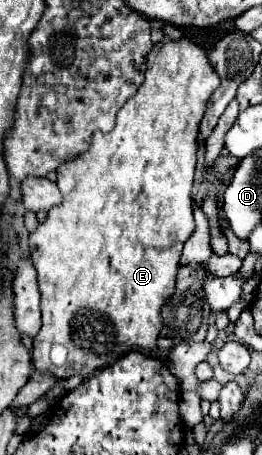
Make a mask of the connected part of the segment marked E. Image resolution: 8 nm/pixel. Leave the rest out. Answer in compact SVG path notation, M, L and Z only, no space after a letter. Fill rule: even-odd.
M187 33L173 41L165 37L163 41L155 43L151 53L147 55L147 73L145 81L139 87L139 91L121 107L117 115L115 129L109 133L95 133L91 149L83 155L79 155L73 161L63 163L57 173L57 187L63 193L63 203L59 207L53 207L47 213L47 221L41 223L31 235L29 235L29 249L31 249L31 261L33 267L37 269L37 281L39 281L39 291L41 291L41 315L43 315L43 325L33 341L33 363L37 371L49 371L59 379L69 379L75 373L93 373L99 367L111 365L117 357L127 353L129 349L145 349L151 351L155 349L155 341L159 337L159 329L163 325L159 313L161 307L165 305L167 297L175 289L175 277L179 269L179 257L183 243L191 237L195 231L195 221L193 221L193 199L191 199L191 187L193 187L193 175L195 175L195 163L197 163L197 149L199 149L199 121L205 113L207 101L213 95L213 91L219 87L219 75L215 73L215 67L209 61L209 51L193 41Z

